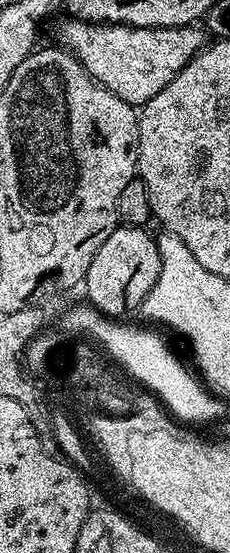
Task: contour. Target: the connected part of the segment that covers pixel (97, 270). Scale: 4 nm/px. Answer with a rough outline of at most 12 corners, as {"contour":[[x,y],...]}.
{"contour":[[118,226],[82,288],[113,318],[137,311],[158,282],[156,236]]}

